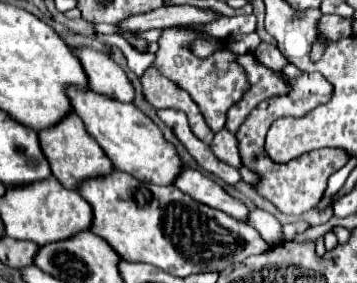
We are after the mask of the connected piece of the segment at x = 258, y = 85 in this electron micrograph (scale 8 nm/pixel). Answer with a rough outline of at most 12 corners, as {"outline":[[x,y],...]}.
{"outline":[[253,54],[237,56],[249,90],[227,110],[227,130],[265,98],[289,90],[273,70],[265,70]]}

